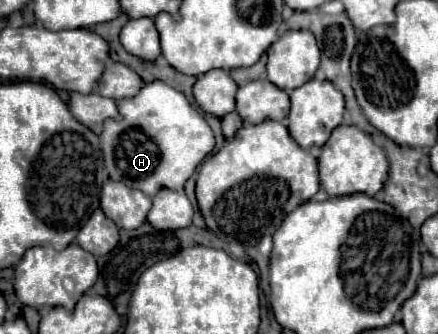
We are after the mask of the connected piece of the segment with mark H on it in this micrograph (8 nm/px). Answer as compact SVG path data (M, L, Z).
M161 80L145 84L133 98L117 102L119 120L105 120L101 132L101 150L111 180L155 196L161 188L181 190L201 160L213 152L215 138L197 108L189 104L183 92Z

